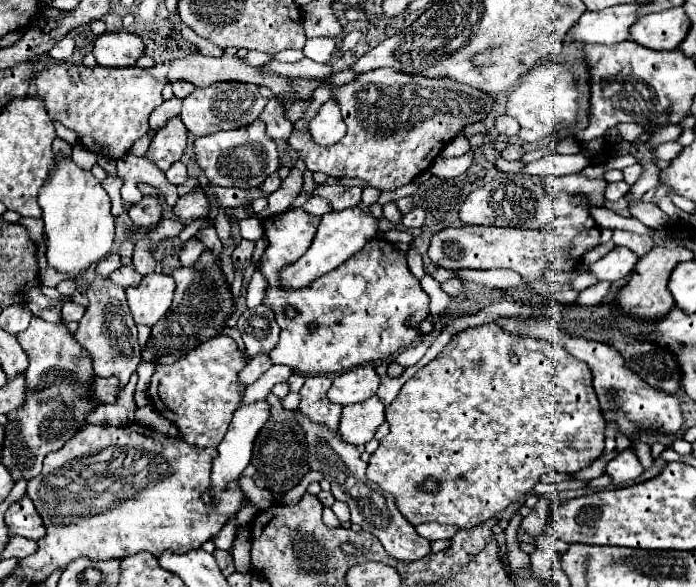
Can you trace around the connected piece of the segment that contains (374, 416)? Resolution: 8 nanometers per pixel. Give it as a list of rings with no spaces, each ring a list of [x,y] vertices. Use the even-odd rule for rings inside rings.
[[[372,397],[364,403],[346,405],[342,409],[338,431],[344,441],[364,445],[374,437],[378,425],[382,423],[384,423],[384,405],[378,401],[378,397]]]

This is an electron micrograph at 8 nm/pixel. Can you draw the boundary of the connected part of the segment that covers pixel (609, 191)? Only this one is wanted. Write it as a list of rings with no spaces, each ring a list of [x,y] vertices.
[[[618,181],[618,183],[608,183],[606,185],[606,191],[604,191],[604,197],[608,201],[618,201],[620,197],[624,197],[628,193],[630,185],[626,181]]]

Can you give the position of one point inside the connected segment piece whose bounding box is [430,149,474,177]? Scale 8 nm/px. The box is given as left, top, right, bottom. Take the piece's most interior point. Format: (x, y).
(442, 167)

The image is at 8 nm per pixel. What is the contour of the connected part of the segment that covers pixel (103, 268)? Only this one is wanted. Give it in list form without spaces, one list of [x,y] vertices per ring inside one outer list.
[[[112,253],[112,255],[104,257],[104,259],[96,265],[96,273],[106,279],[106,277],[108,277],[112,271],[116,271],[120,265],[122,265],[122,263],[120,263],[120,255],[118,255],[118,253]]]

